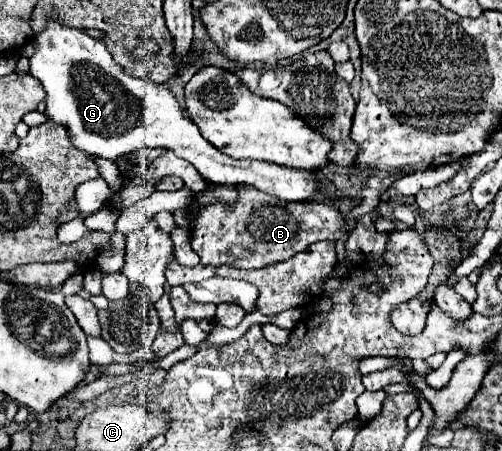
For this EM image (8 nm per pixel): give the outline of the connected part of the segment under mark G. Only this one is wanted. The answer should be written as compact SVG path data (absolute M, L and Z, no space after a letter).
M56 19L48 21L48 27L38 33L36 37L36 51L30 57L30 75L40 79L46 91L46 115L50 121L64 125L68 131L68 137L74 147L80 151L88 151L88 155L104 157L104 159L116 159L120 155L138 151L138 149L172 149L180 159L190 161L202 179L210 185L250 185L256 187L268 195L276 195L278 199L284 201L294 201L294 203L306 203L306 201L318 201L322 199L318 179L314 177L312 171L300 171L300 169L290 169L282 165L274 165L268 161L256 161L256 159L232 159L218 151L214 145L210 145L198 131L198 127L184 115L180 109L174 93L158 83L140 79L140 77L128 77L122 67L114 63L110 57L106 45L100 39L88 37L86 33L66 27L58 23Z

